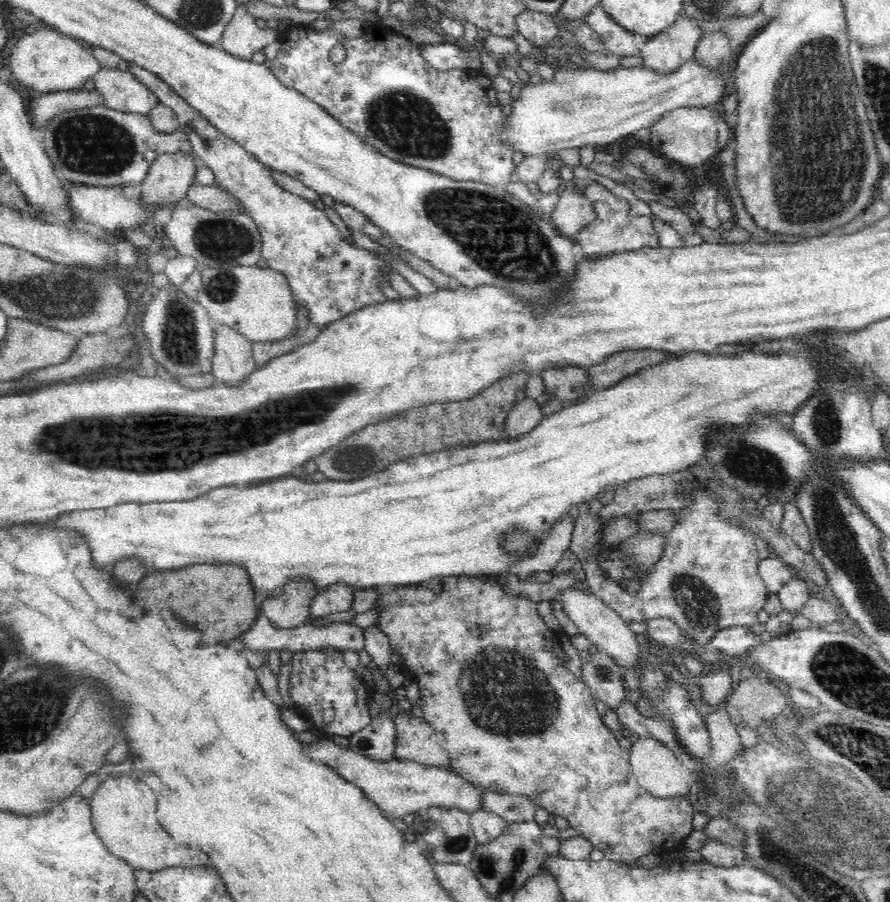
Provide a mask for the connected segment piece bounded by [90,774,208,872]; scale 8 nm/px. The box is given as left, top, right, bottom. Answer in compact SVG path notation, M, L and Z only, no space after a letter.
M122 774L109 776L99 784L90 801L92 822L96 834L108 847L110 853L116 855L120 860L126 861L136 871L149 870L152 872L167 869L168 867L182 866L190 869L197 866L206 866L208 856L204 852L192 850L194 846L177 843L168 834L168 831L164 830L164 827L158 821L158 816L156 816L156 802L158 802L156 794L144 782L132 780L130 776L122 776Z

